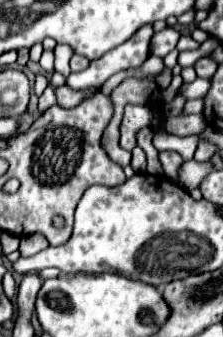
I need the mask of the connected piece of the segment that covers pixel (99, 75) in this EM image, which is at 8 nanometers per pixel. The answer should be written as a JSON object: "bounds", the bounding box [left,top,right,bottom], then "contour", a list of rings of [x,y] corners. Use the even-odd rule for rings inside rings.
{"bounds":[67,24,153,90],"contour":[[[145,24],[141,26],[131,40],[119,44],[111,52],[103,54],[97,60],[91,60],[91,64],[81,72],[71,72],[67,76],[67,84],[75,90],[83,88],[99,88],[99,84],[105,84],[113,74],[141,66],[149,58],[149,42],[153,36],[153,26]]]}

